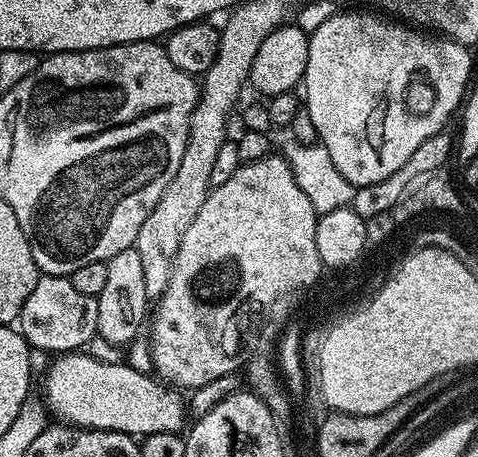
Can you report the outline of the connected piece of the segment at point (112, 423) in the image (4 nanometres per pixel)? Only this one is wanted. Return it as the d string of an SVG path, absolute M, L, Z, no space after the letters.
M89 352L54 357L44 371L43 402L48 413L57 417L54 419L83 430L110 430L134 436L175 434L186 429L187 402L176 389L162 384L152 373L144 374L133 366L104 362L85 353Z

